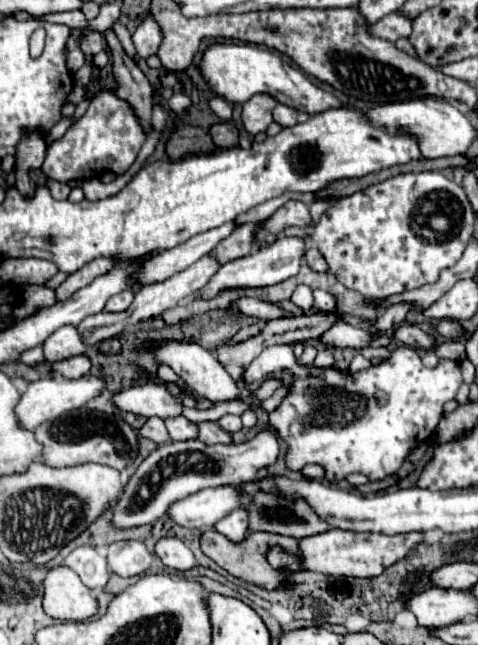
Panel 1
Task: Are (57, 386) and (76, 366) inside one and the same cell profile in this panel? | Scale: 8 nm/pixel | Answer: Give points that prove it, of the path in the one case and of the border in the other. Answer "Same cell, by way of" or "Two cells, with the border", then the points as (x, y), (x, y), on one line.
Two cells, with the border (52, 374), (61, 374), (63, 377), (66, 377), (67, 379), (79, 379), (79, 377), (83, 377), (83, 375), (90, 374)

